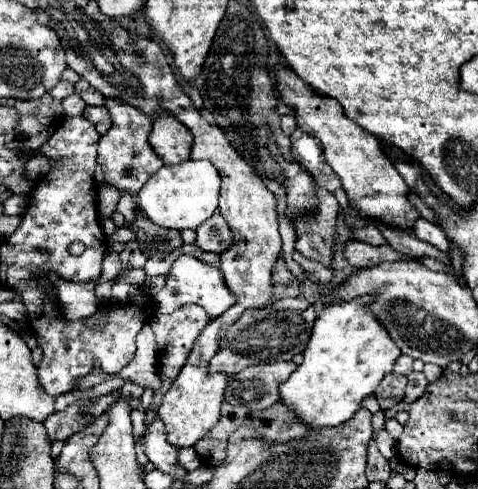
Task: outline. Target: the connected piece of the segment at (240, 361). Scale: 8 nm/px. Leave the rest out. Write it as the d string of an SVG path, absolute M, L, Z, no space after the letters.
M299 298L277 300L273 306L261 312L245 312L245 316L241 316L221 338L221 350L211 358L209 368L211 372L227 372L229 376L233 376L253 364L293 360L293 356L305 350L315 318L315 308L307 300Z

